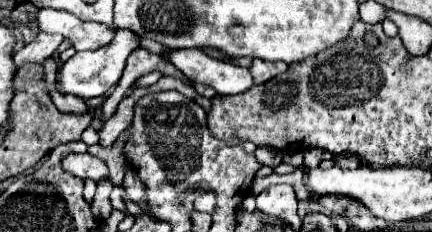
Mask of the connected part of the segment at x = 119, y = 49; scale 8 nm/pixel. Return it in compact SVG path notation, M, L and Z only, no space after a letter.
M116 30L116 36L110 44L94 50L94 52L76 52L68 62L62 64L60 68L60 86L66 94L74 94L80 98L96 98L96 96L104 96L112 86L116 86L116 82L122 76L122 70L126 66L126 58L128 54L132 54L132 50L140 48L140 36L132 30Z

